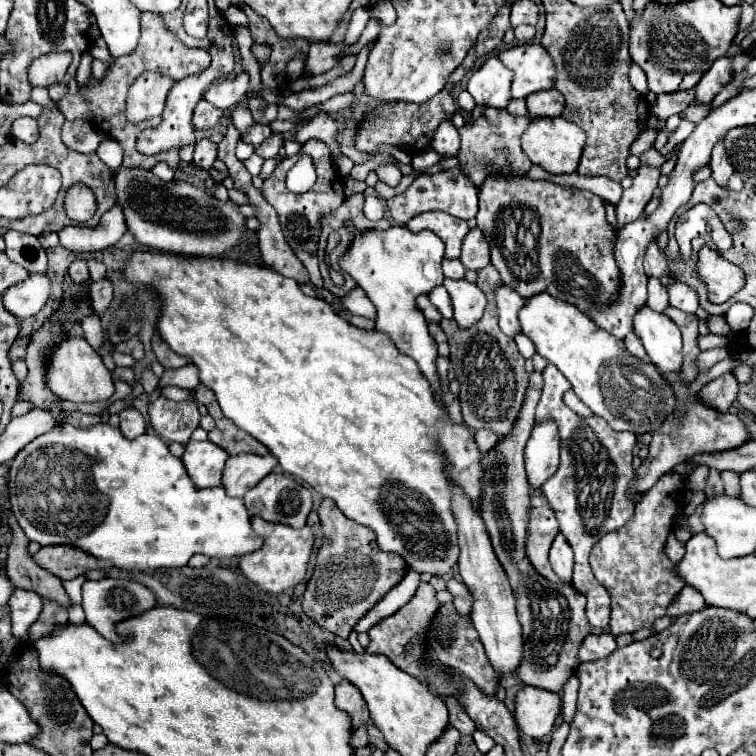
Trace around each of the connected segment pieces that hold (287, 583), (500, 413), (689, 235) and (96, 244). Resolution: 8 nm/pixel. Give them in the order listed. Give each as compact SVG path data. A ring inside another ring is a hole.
M251 517L251 527L259 537L263 537L263 547L253 553L243 555L239 559L239 571L249 581L253 581L261 591L265 591L269 595L279 595L279 593L295 587L297 583L301 583L305 577L313 541L315 541L313 531L307 525L305 525L305 529L295 531L295 529L289 529L287 525L261 521L261 517Z
M487 265L485 269L477 271L477 287L487 295L487 307L483 317L463 329L457 325L455 319L441 319L441 329L445 331L451 347L451 367L455 373L455 379L461 385L459 401L463 409L465 425L473 429L493 429L499 435L509 433L513 427L513 417L517 417L517 409L521 407L529 375L523 367L525 359L519 353L513 337L501 333L497 325L497 309L493 305L493 285L501 285L501 277L493 265Z
M695 205L687 213L683 213L683 219L679 219L677 225L677 241L681 247L681 259L687 261L693 255L691 241L695 237L711 237L715 247L719 251L727 251L733 245L733 239L729 231L723 227L721 219L709 205Z
M111 207L99 221L97 227L71 225L59 231L59 241L73 253L95 253L115 245L125 233L125 221L121 209Z

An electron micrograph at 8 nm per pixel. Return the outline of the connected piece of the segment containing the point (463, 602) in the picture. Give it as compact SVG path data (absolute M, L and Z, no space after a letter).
M451 579L449 583L447 583L447 589L453 593L453 597L455 597L455 609L457 609L457 613L461 615L461 617L471 617L471 605L473 605L473 599L471 599L471 593L469 593L469 589L467 589L467 585L463 585L461 581L455 581L455 579Z

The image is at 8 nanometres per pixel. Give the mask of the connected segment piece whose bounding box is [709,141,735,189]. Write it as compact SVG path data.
M719 141L715 147L713 147L713 157L711 157L711 163L709 163L711 171L713 171L713 179L719 187L727 189L727 183L729 183L729 177L735 173L735 169L731 167L731 163L727 161L727 155L725 155L725 149L723 149L723 143Z

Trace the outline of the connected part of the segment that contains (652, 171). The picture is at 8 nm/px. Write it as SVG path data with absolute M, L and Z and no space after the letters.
M641 165L637 169L637 175L635 175L635 181L633 181L633 187L625 189L623 191L623 197L621 201L615 205L615 217L619 219L617 221L617 227L613 229L615 233L619 233L627 223L639 219L643 215L643 209L645 205L649 203L655 187L657 187L657 179L659 179L659 169L655 167L647 167L647 165Z

